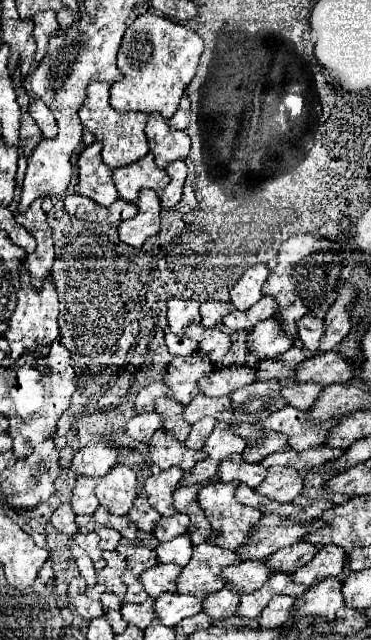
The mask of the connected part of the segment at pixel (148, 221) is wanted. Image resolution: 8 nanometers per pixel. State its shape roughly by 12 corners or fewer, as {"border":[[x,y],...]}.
{"border":[[155,191],[137,197],[137,215],[119,223],[119,239],[141,247],[159,233],[161,203]]}

